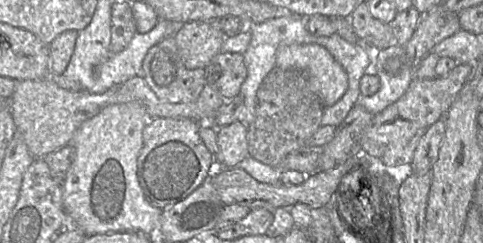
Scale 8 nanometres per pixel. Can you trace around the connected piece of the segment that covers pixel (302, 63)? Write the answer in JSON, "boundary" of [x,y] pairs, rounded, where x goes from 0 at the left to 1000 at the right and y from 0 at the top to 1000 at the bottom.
{"boundary":[[[656,181],[578,189],[571,276],[629,296],[642,366],[663,403],[671,440],[696,424],[720,358],[710,276],[677,202]]]}

